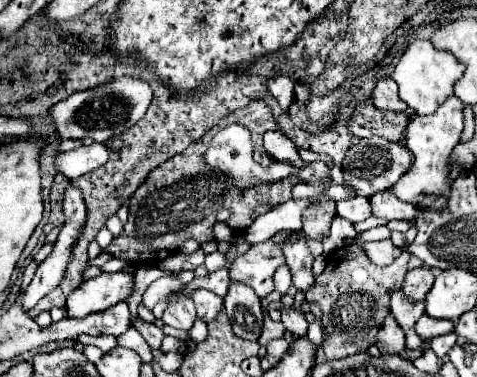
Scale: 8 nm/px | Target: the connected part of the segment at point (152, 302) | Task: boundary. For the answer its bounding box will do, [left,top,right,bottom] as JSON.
[142,277,183,310]

